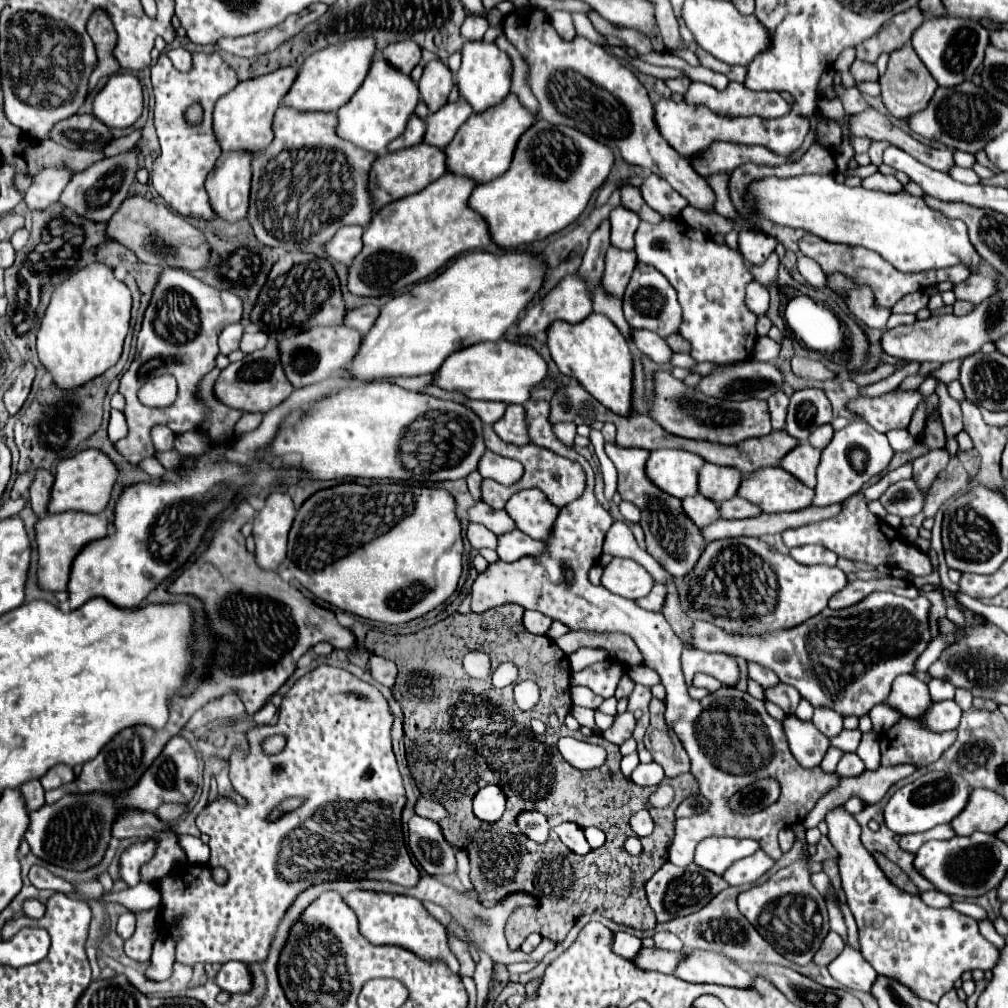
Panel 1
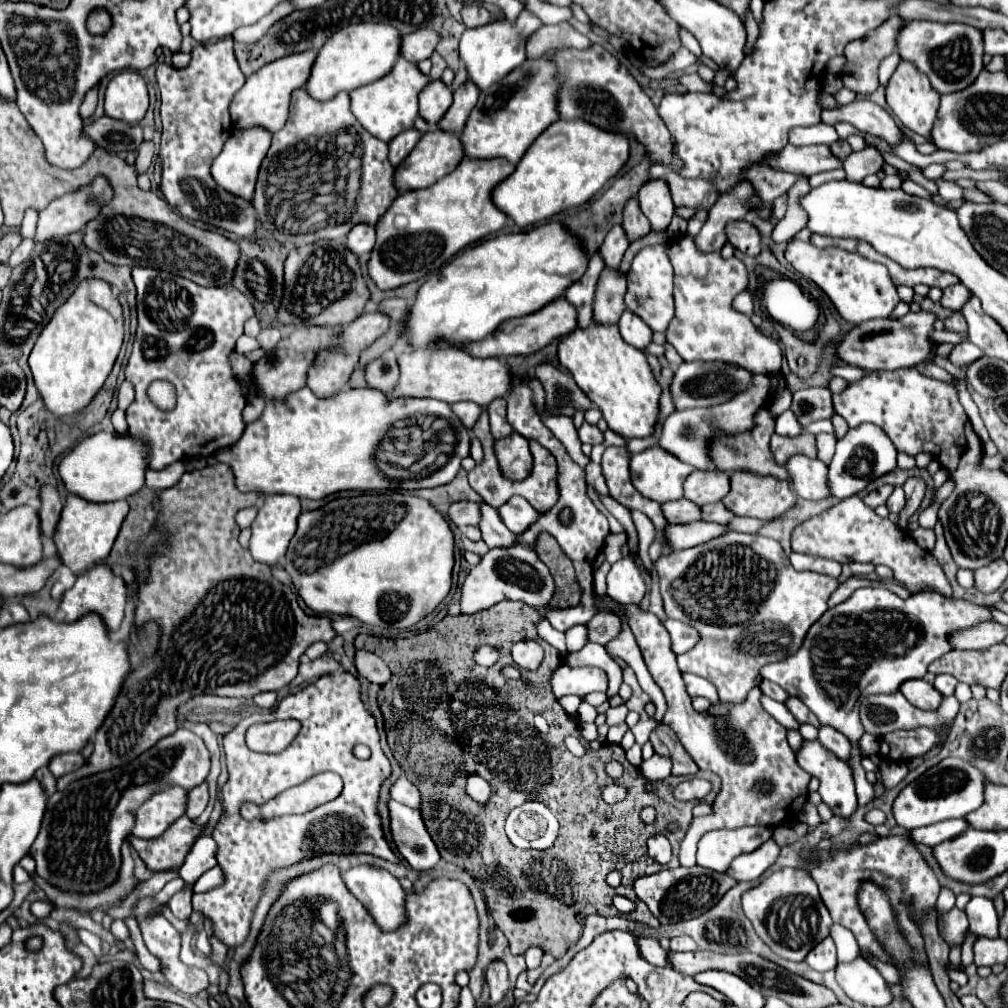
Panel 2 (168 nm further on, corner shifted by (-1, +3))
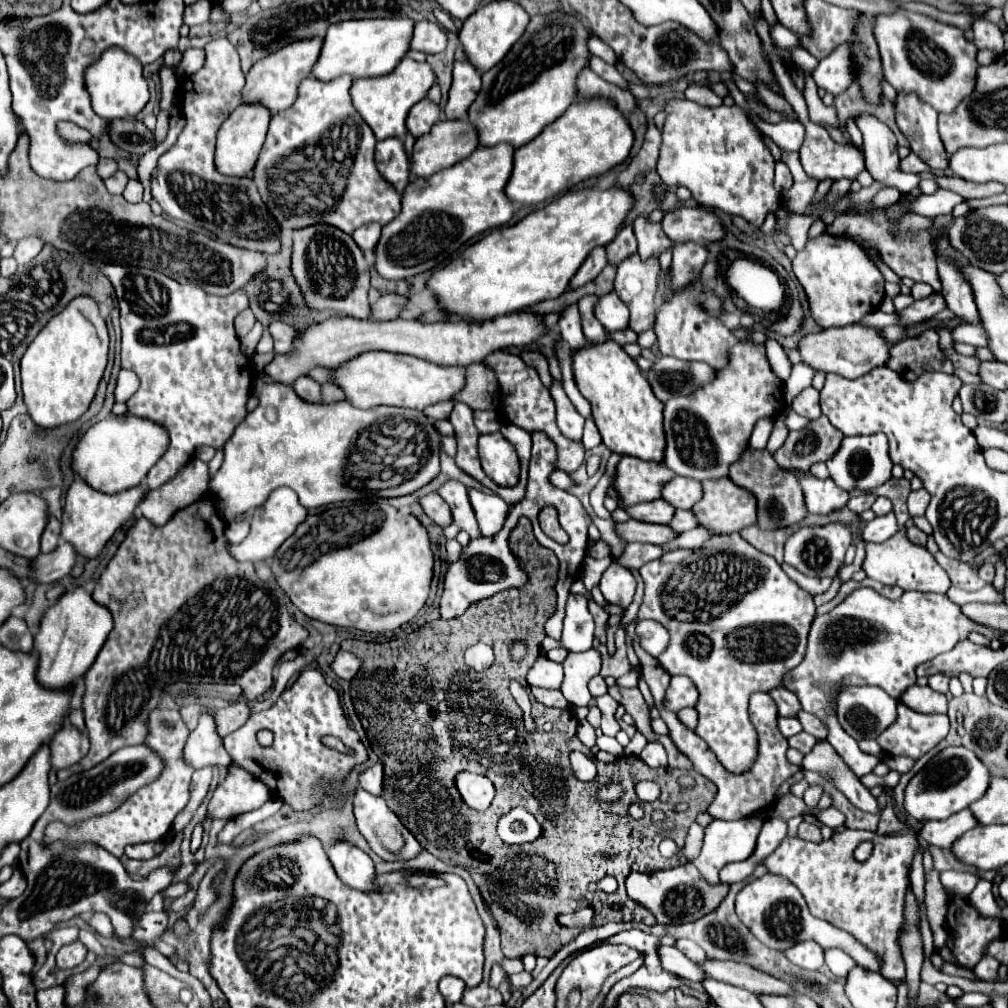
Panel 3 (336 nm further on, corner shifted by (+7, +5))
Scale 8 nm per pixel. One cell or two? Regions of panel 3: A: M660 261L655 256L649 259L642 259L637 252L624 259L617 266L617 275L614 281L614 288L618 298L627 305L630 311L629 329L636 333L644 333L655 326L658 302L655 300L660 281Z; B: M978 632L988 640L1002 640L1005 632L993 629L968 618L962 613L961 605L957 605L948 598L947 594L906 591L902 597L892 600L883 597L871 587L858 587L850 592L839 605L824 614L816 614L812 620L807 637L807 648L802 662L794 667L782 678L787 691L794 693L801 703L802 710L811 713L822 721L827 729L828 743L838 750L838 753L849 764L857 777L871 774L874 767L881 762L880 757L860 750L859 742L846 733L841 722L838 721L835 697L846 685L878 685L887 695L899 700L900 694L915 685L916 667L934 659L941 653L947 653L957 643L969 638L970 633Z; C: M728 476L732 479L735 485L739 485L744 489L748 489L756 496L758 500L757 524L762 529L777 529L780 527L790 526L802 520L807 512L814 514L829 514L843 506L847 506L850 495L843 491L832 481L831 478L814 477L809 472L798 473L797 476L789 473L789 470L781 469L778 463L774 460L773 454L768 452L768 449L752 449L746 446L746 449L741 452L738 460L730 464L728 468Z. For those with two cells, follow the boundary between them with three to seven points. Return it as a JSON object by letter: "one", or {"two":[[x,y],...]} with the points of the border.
{"A":"one","B":"one","C":{"two":[[797,476],[798,485],[802,491],[802,498],[807,511]]}}

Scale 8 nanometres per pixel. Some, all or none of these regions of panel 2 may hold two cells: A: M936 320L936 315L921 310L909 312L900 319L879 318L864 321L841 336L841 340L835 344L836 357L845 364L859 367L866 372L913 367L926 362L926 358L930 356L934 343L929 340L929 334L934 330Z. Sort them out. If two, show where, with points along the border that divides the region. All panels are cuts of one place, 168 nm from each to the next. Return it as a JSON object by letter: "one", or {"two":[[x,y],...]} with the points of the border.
{"A":"one"}

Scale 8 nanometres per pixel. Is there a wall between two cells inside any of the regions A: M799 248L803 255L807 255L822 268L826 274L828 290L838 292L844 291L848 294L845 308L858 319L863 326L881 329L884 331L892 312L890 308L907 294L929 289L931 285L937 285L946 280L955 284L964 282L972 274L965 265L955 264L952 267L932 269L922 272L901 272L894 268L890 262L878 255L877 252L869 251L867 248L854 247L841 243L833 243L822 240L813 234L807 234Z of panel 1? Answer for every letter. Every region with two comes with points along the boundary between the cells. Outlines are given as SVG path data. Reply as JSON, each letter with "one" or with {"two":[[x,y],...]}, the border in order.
{"A":{"two":[[827,276],[839,272],[854,283],[867,286],[872,291],[873,301],[889,309]]}}

